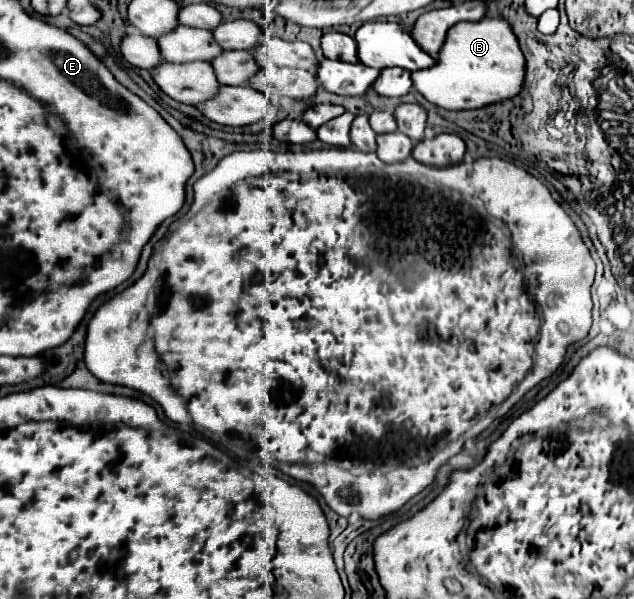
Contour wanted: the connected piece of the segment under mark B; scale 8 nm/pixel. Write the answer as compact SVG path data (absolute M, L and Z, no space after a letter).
M480 19L474 23L458 23L448 31L446 43L440 49L440 59L430 69L412 73L414 87L434 105L462 111L480 109L490 103L510 99L520 93L524 83L524 55L518 39L504 19Z

